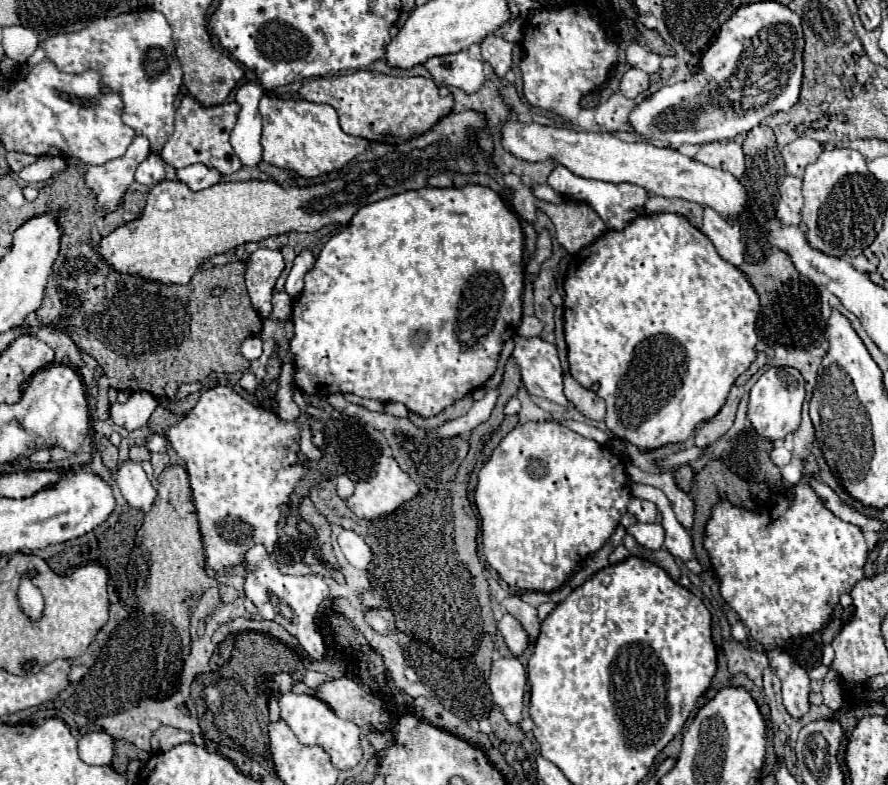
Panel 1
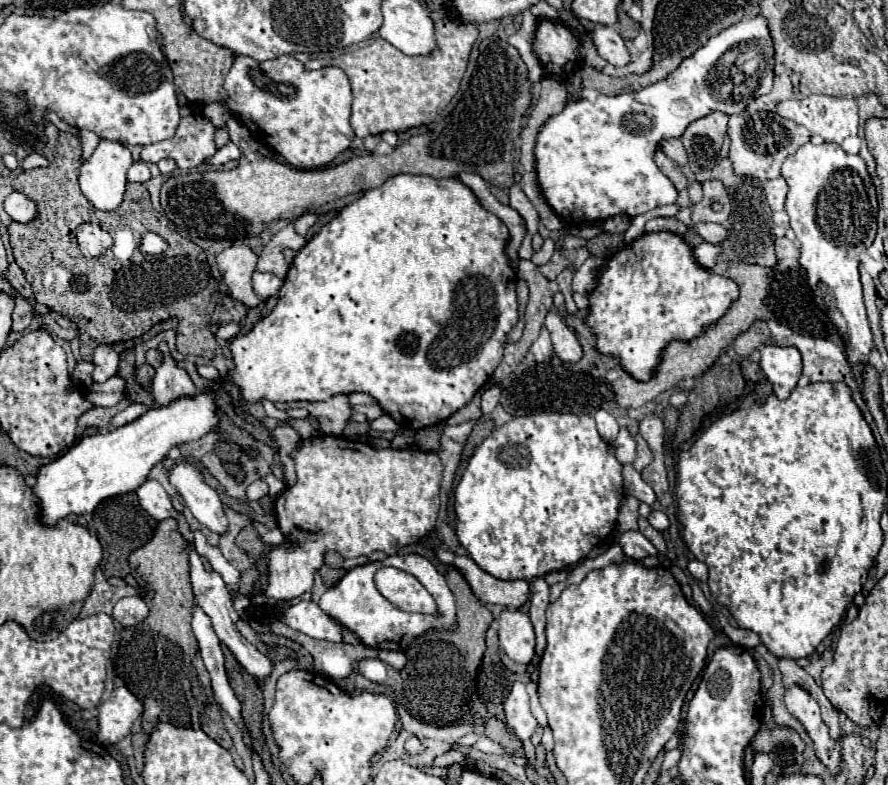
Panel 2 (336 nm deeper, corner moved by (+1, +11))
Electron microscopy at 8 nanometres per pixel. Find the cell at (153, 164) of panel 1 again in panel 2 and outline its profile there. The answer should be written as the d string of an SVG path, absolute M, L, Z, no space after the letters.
M136 161L132 163L132 167L128 169L128 181L138 181L138 183L144 183L150 179L150 169L144 161Z

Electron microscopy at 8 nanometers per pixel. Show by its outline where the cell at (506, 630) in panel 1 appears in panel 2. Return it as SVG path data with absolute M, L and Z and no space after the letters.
M508 611L500 613L500 647L516 663L530 663L534 655L534 629L526 613Z

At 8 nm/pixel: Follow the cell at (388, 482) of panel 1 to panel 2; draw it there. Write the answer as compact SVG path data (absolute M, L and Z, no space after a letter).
M316 437L304 439L294 451L294 459L298 481L278 495L274 503L284 541L292 543L292 547L278 547L270 553L268 597L290 601L312 591L314 573L324 565L324 551L328 549L338 551L342 557L370 555L374 551L396 555L400 547L416 543L436 523L440 507L438 489L442 481L442 461L436 453L420 449L374 449L354 439Z

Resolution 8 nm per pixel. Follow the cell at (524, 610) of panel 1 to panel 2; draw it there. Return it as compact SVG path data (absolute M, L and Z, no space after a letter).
M438 547L438 559L446 565L454 565L466 577L468 585L472 587L474 595L482 603L498 603L504 607L520 609L528 601L530 585L526 581L502 581L492 577L490 573L482 571L470 557L458 557L452 551Z

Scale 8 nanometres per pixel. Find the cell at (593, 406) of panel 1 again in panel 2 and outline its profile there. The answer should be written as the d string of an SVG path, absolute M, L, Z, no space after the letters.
M548 313L546 329L550 331L550 339L554 345L554 353L566 363L578 363L582 359L582 347L576 335L568 329L564 319L556 313Z

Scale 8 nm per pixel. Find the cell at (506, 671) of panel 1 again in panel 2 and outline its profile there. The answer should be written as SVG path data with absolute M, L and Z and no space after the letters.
M514 681L512 689L510 689L510 695L504 703L504 713L506 713L508 725L514 729L514 733L522 741L528 741L532 737L534 729L538 727L538 723L530 713L528 693L526 693L526 685L522 681Z

